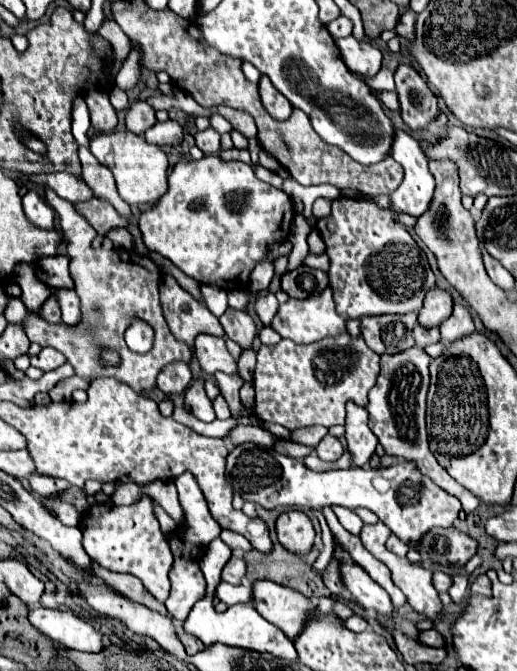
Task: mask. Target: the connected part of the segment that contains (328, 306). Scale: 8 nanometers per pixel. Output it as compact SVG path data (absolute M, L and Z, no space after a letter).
M325 289L321 295L315 295L303 301L289 299L287 303L279 305L271 321L271 329L275 329L283 339L291 339L295 343L313 343L325 337L335 337L337 333L345 333L345 319L335 311L331 289Z

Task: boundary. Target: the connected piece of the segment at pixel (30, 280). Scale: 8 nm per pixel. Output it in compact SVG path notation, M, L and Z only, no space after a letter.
M21 263L15 267L15 275L13 275L15 283L19 283L21 287L21 301L25 303L27 311L37 313L41 309L41 303L45 303L51 295L51 289L47 289L47 285L35 275L33 267L29 267L27 263Z

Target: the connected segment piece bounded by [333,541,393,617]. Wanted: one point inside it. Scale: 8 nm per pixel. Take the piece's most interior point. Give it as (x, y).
(365, 591)

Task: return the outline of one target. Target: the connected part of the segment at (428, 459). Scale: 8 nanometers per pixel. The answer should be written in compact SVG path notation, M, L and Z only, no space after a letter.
M411 347L395 355L381 355L381 373L375 387L369 391L369 429L375 433L387 455L397 455L405 461L413 461L421 473L435 481L441 489L455 495L465 513L473 513L479 505L479 499L461 487L449 473L437 463L429 449L429 437L425 427L425 397L429 389L429 363L431 357L421 347Z

